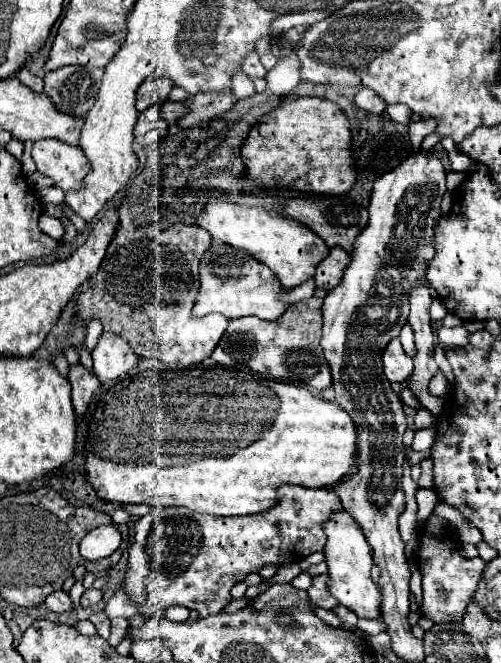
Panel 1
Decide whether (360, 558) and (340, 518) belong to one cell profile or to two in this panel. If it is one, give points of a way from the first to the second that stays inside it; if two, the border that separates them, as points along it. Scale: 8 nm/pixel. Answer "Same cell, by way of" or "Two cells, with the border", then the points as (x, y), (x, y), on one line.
Same cell, by way of (359, 556)

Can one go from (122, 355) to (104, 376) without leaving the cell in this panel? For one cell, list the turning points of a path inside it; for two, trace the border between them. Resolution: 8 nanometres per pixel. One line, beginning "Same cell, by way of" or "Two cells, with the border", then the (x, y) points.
Same cell, by way of (116, 367)

